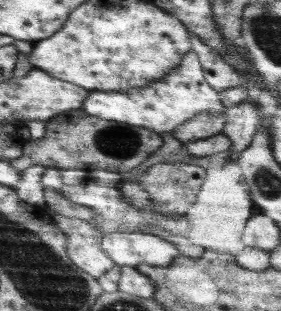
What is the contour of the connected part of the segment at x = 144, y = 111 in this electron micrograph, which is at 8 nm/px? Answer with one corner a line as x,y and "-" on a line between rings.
189,50
189,53
185,54
181,60
181,65
169,70
163,78
147,86
129,88
125,91
89,90
82,109
87,114
104,120
131,124
131,126
146,128
158,134
161,132
171,134
183,122
201,112
217,116
221,110
226,110
220,101
219,94
220,92
215,91
205,81
198,55

